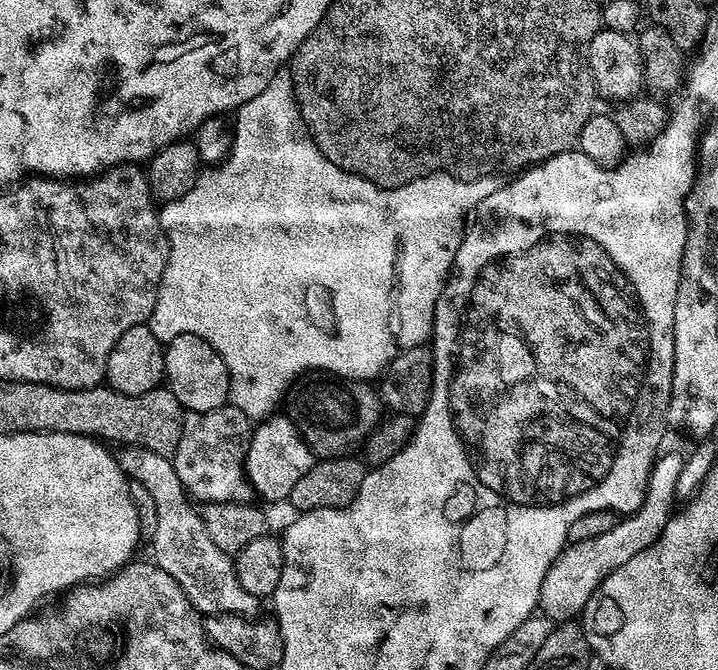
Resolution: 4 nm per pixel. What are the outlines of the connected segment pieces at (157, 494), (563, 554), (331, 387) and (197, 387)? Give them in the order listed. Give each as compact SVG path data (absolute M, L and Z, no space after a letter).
M135 446L121 447L118 459L125 476L154 498L154 510L158 510L158 522L150 534L151 559L159 568L166 570L166 574L170 574L170 578L174 578L178 586L182 586L193 609L209 616L255 617L262 604L261 597L246 594L246 590L242 590L236 577L233 557L218 550L210 534L206 534L206 526L202 522L197 505L182 486L171 459L162 454L154 454L154 450Z
M661 451L652 464L648 489L638 512L617 519L616 524L606 530L606 534L597 534L595 538L586 538L586 542L574 542L564 547L542 580L539 607L543 615L554 622L568 622L579 617L586 602L590 602L594 590L598 590L607 576L614 574L618 566L630 562L634 554L646 550L659 538L666 522L674 516L672 503L678 500L676 487L681 463L682 456L678 453Z
M305 372L293 380L282 401L283 415L298 430L313 457L335 460L361 443L380 423L382 405L377 389L362 380L345 380L331 372Z
M178 334L167 341L164 349L164 379L168 391L178 398L181 408L189 412L218 410L229 403L228 391L232 379L228 376L226 362L222 354L218 354L210 342L198 338L198 334Z

